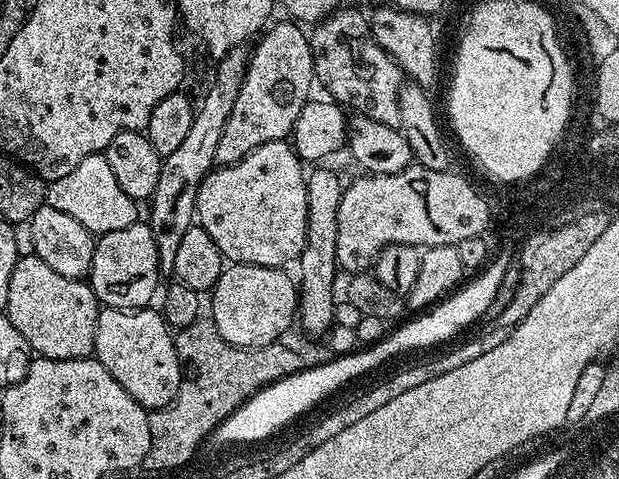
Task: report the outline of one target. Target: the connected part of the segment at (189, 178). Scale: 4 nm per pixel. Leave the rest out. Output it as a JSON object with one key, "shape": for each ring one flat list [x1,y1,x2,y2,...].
{"shape":[[245,47,234,48,227,56,217,57,214,68,214,81,210,84,210,89,202,96,202,101,197,101,194,110,194,121,188,129,188,135,183,138,180,147,172,150,172,154,162,157,160,166,160,182,156,182,156,190,151,194,148,201,150,207,150,217,148,223,152,230,152,238,156,238,156,250,160,258,160,269,163,273,173,273,174,263,176,262,176,249,180,246,180,241,184,239,184,234,188,234,190,228,195,227,196,213,196,194,200,182,215,167,216,145,220,142,220,134,224,134,224,126,228,122,228,114,232,114,232,105,236,102,236,94,244,82,246,67,250,65,250,58]]}

